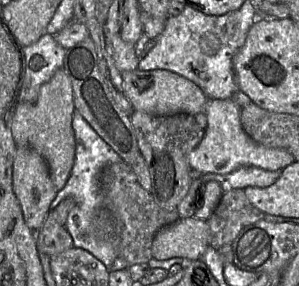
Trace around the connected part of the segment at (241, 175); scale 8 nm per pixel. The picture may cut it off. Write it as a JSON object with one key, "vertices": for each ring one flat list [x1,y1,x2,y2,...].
{"vertices":[[243,166,227,174,218,174,218,179,212,179,221,185,223,193,232,189,247,187,266,188,280,176,280,171,269,171,253,166]]}

